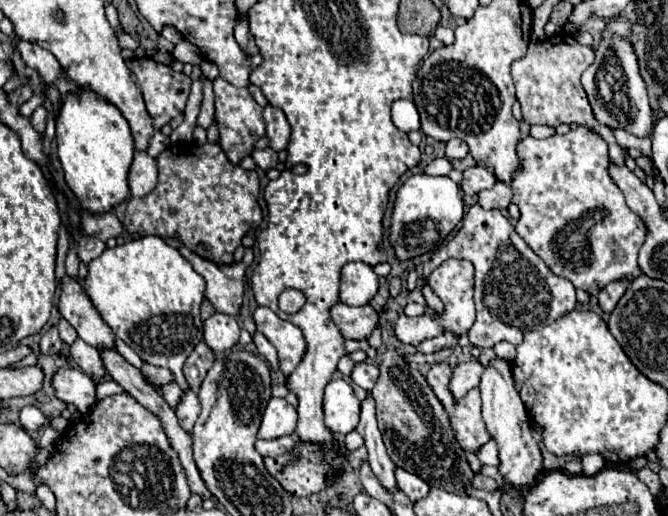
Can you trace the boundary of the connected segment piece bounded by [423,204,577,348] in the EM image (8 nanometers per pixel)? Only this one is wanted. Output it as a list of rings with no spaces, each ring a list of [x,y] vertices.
[[[475,204],[463,220],[459,232],[423,264],[423,276],[429,276],[447,258],[469,260],[475,266],[477,322],[469,330],[473,346],[489,348],[501,340],[519,344],[523,332],[543,328],[543,322],[553,322],[577,306],[575,286],[553,274],[499,210],[483,210]]]

